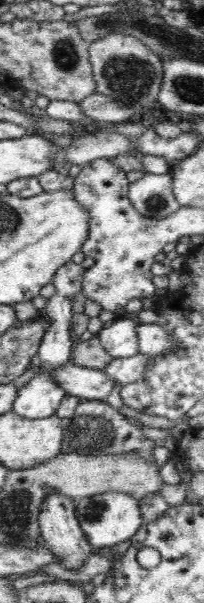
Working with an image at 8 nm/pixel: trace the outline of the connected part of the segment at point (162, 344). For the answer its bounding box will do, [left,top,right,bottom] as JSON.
[136,323,176,357]

